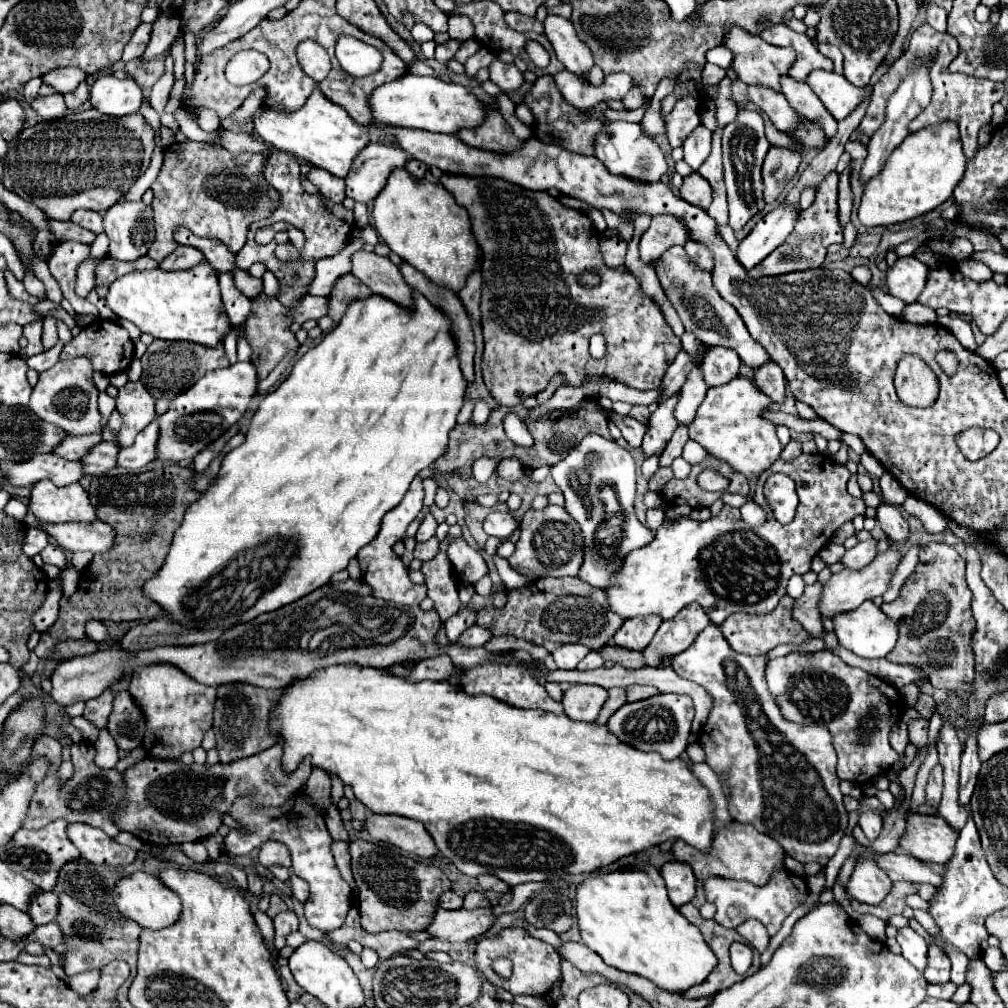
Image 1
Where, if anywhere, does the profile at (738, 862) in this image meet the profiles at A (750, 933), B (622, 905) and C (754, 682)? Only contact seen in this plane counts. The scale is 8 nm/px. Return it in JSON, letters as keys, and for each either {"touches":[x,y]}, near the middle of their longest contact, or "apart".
{"A":"apart","B":{"touches":[691,868]},"C":{"touches":[762,833]}}

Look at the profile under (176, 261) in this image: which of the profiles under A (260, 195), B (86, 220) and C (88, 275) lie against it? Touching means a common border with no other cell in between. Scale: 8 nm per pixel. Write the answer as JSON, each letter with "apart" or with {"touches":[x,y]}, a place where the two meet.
{"A":{"touches":[169,253]},"B":"apart","C":"apart"}

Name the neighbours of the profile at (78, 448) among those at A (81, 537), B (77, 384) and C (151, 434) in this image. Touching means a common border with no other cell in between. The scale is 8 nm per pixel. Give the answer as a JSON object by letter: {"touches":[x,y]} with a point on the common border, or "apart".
{"A":"apart","B":{"touches":[85,434]},"C":"apart"}

